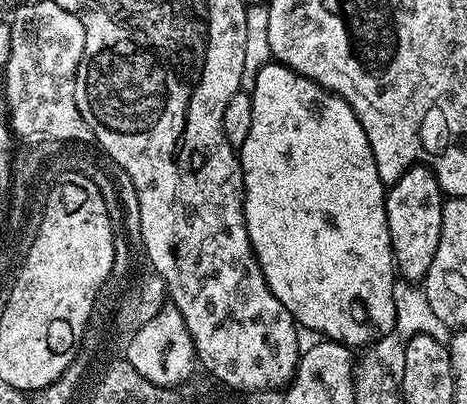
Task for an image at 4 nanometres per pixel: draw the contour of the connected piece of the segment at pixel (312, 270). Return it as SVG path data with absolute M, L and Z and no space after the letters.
M270 62L264 64L258 72L255 88L251 93L253 109L251 110L251 130L247 133L247 142L239 149L241 169L245 179L245 221L247 234L257 255L259 266L265 275L267 286L283 306L291 313L302 329L310 328L313 332L321 332L322 337L338 340L340 344L356 346L380 340L382 336L392 333L395 328L395 302L393 286L395 283L395 265L393 247L387 230L387 214L385 213L385 193L387 185L379 178L379 170L375 166L375 158L371 154L371 146L367 142L367 134L359 122L359 118L351 110L351 106L334 92L326 92L313 80L292 72L285 64Z

